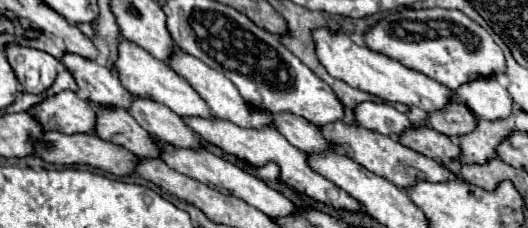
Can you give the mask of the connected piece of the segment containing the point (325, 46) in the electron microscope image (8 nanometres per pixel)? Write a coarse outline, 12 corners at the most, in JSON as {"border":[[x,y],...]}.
{"border":[[316,29],[332,77],[386,103],[440,111],[456,95],[348,35]]}

